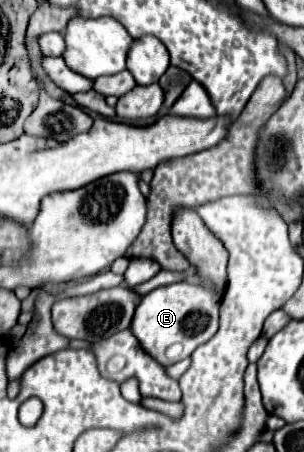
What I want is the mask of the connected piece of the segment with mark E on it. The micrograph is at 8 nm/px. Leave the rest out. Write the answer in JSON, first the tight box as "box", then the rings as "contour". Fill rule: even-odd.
{"box":[131,282,221,366],"contour":[[[179,282],[179,284],[161,286],[141,298],[135,310],[135,318],[131,322],[131,332],[141,342],[145,352],[151,352],[151,356],[157,362],[171,366],[191,356],[197,346],[207,342],[213,336],[213,332],[217,332],[219,304],[221,298],[217,294],[197,288],[197,284]]]}

